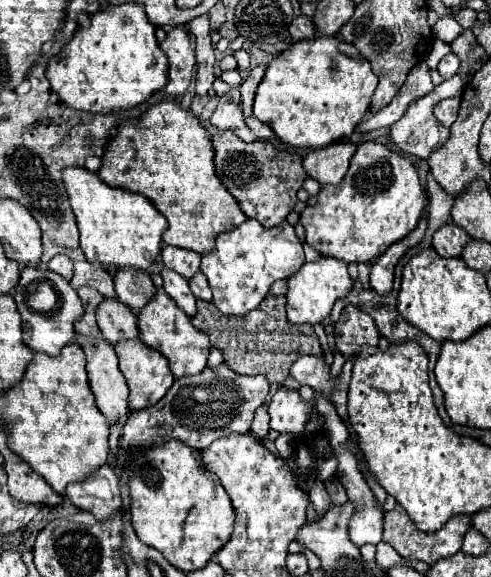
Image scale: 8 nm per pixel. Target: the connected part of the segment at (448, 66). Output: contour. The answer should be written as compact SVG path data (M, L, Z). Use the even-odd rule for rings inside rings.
M446 54L442 60L440 60L440 64L438 64L438 72L440 72L440 76L444 78L444 80L448 80L450 76L454 76L454 74L458 74L458 68L460 68L460 58L456 56L456 54Z

